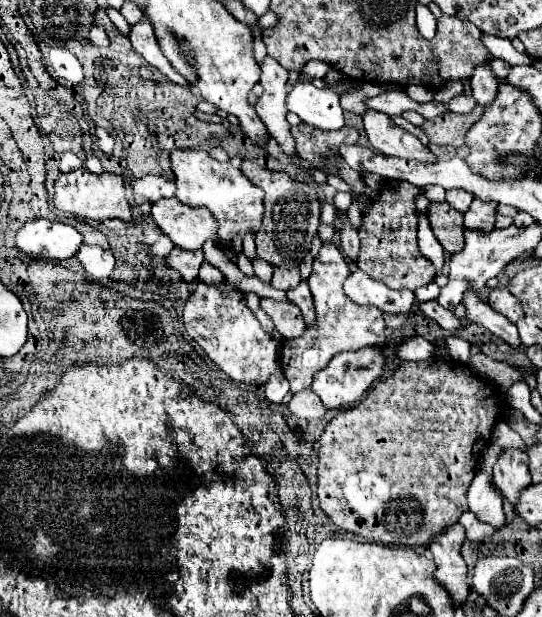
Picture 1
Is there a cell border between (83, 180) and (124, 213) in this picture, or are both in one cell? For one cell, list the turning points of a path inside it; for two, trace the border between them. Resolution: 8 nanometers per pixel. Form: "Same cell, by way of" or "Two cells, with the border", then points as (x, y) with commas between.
Same cell, by way of (83, 189)

